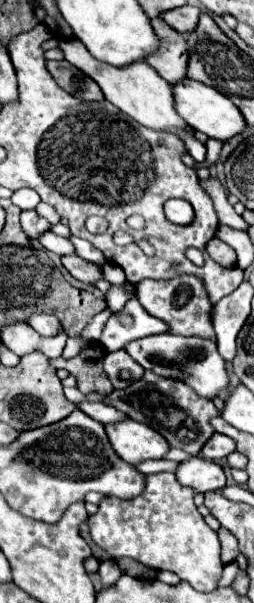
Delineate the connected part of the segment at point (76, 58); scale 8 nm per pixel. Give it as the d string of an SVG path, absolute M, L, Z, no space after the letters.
M76 37L58 39L58 47L62 49L64 59L70 65L74 65L76 69L82 69L82 73L86 73L90 79L94 79L98 83L104 97L112 105L116 105L120 111L130 115L140 125L158 129L158 131L170 131L170 133L176 133L178 127L186 127L184 119L180 121L180 115L174 109L172 85L168 85L168 81L164 81L160 75L156 75L156 71L150 65L146 65L144 61L136 61L136 65L124 65L124 69L116 69L114 65L104 65L102 61L96 61L88 53L88 49L84 49L84 45L80 45L80 41L76 41Z

